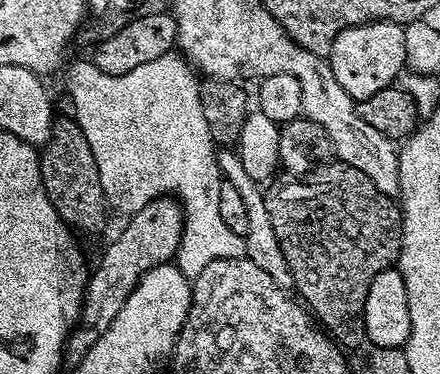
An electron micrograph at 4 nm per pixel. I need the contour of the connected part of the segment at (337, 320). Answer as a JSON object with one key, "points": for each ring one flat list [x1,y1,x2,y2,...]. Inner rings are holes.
{"points":[[329,159,296,179,285,180,289,181,270,184,264,194,271,228,275,230,275,239,279,239,283,259,287,259,287,267,293,276,292,288,297,289,296,296,338,346,346,350,356,345,364,346,367,341,365,304,367,291,371,291,371,279,375,279,379,271,394,268,401,258,402,210,394,198,383,195,363,171,357,171,346,161]]}

